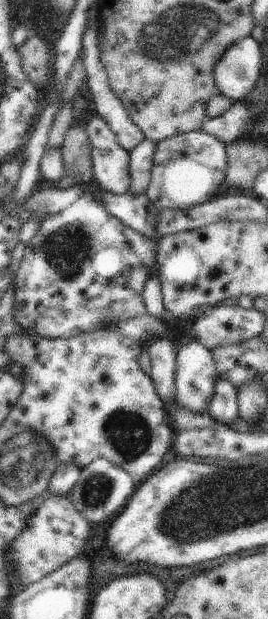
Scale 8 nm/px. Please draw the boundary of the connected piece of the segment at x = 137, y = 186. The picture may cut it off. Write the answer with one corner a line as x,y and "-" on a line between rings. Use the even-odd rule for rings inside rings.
145,138
134,149
130,150
130,177
128,193
141,196
148,190
154,168
156,142

